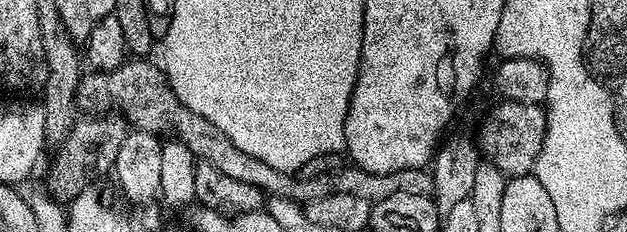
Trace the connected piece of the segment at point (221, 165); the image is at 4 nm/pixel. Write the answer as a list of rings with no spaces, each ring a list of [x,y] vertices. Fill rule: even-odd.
[[[133,57],[114,71],[82,74],[77,87],[76,106],[85,113],[109,113],[116,109],[136,130],[149,131],[158,137],[164,136],[164,131],[171,130],[173,123],[178,123],[181,126],[180,141],[193,151],[198,160],[215,165],[215,169],[223,169],[223,173],[236,177],[238,181],[247,181],[247,185],[255,185],[269,197],[278,195],[304,205],[311,201],[319,201],[319,197],[327,197],[331,193],[352,193],[354,197],[363,197],[363,201],[372,205],[395,193],[419,193],[427,196],[433,194],[433,176],[428,170],[420,167],[395,173],[367,173],[359,166],[345,165],[339,171],[328,171],[310,179],[271,169],[271,165],[231,145],[228,137],[219,129],[215,129],[211,121],[198,115],[190,115],[184,109],[179,110],[178,101],[169,88],[169,80],[166,79],[164,70],[156,62],[153,64],[148,63],[149,61],[145,57]]]

